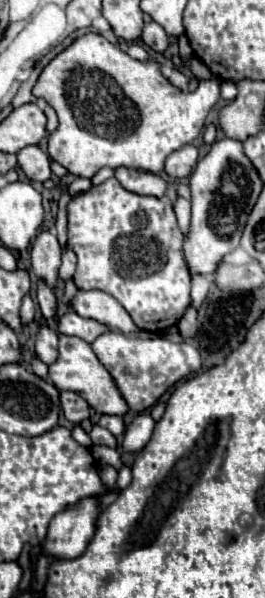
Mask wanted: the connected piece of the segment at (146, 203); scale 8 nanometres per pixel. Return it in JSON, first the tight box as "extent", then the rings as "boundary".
{"extent":[68,177,190,333],"boundary":[[[114,177],[72,197],[68,205],[68,245],[78,255],[74,283],[78,289],[100,289],[116,297],[134,325],[144,331],[160,333],[176,325],[190,305],[190,273],[182,257],[182,237],[170,201],[132,193]]]}

